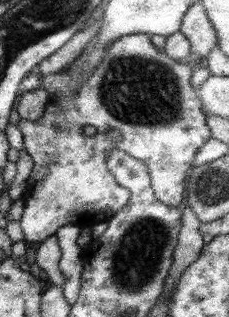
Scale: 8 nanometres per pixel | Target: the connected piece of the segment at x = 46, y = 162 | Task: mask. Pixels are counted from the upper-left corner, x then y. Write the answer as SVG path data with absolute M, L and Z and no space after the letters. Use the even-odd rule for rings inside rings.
M129 34L109 42L97 67L75 88L73 99L52 97L38 121L18 122L26 152L34 161L34 169L27 181L28 188L23 195L24 210L20 225L25 241L45 241L66 224L91 230L95 224L108 222L115 213L127 207L129 192L116 183L106 164L108 154L114 150L122 150L146 163L151 188L160 203L166 207L178 207L184 200L186 174L194 168L194 158L202 145L212 139L211 132L203 104L191 84L192 67L158 51L150 37L150 34ZM84 126L95 126L97 133L87 136ZM111 130L117 130L122 137L118 144L106 140Z

